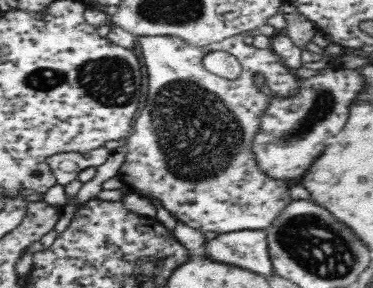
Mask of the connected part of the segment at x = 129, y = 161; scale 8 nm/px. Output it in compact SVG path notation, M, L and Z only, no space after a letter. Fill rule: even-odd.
M236 34L222 41L209 43L203 46L192 45L184 38L176 35L139 35L137 41L140 43L140 51L142 51L142 57L144 57L143 64L146 65L149 75L149 91L146 97L146 105L140 116L136 119L136 125L132 128L130 133L122 141L126 155L124 155L124 166L118 171L118 177L124 187L124 190L132 191L132 193L138 194L142 199L147 199L150 203L154 204L156 201L160 203L164 210L170 212L170 214L178 221L188 224L190 227L205 231L215 231L216 233L223 234L229 231L251 230L251 229L266 229L268 225L272 223L282 214L282 211L291 202L290 197L290 183L283 181L282 179L275 179L272 175L266 173L266 171L258 165L257 153L254 152L254 139L262 127L262 115L266 113L266 109L270 107L272 103L272 97L296 97L298 95L298 89L300 89L300 79L297 77L295 71L289 68L286 64L281 62L281 59L274 53L271 47L260 49L253 44L248 44L244 40L246 34ZM214 51L227 51L231 53L241 65L240 77L235 80L226 79L220 77L206 69L203 64L203 59L208 53ZM253 73L264 73L267 77L270 95L258 90L252 82Z

